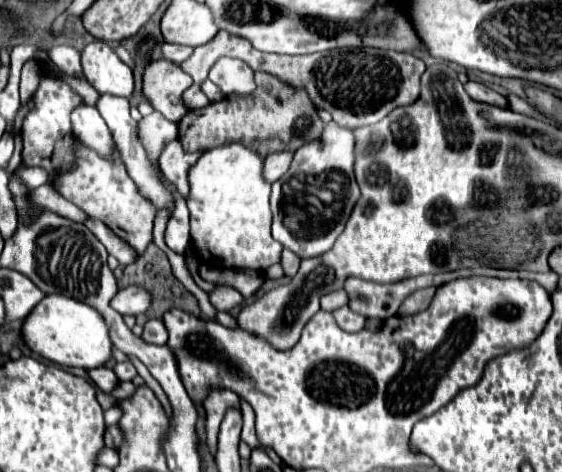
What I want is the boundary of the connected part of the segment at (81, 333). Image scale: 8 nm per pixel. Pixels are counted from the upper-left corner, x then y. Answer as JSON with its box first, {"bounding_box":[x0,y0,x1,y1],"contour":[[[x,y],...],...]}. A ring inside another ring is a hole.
{"bounding_box":[22,295,112,369],"contour":[[[46,295],[28,319],[22,323],[22,339],[24,343],[38,353],[40,357],[68,367],[82,367],[82,369],[94,369],[102,367],[106,361],[112,359],[112,341],[108,337],[108,327],[98,311],[94,311],[90,305],[62,297],[62,295]]]}

